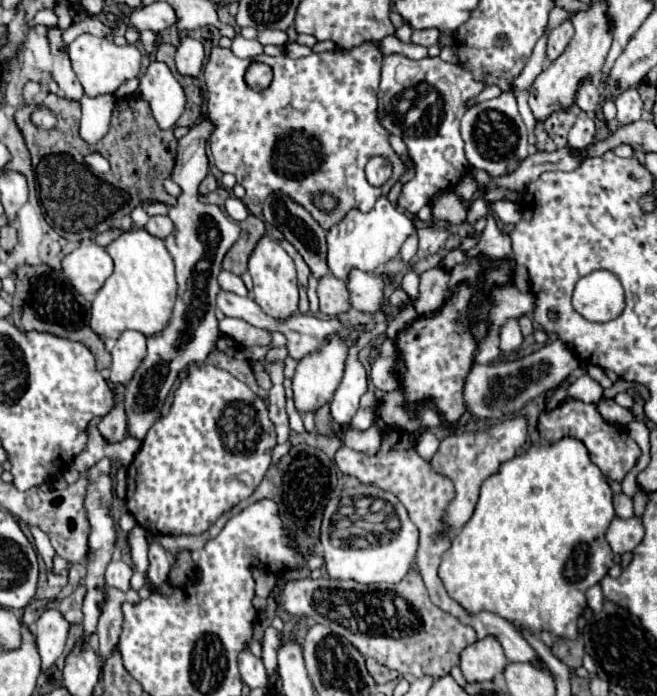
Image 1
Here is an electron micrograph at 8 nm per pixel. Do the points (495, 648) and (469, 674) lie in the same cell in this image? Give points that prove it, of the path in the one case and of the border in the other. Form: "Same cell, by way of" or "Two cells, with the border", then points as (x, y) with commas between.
Same cell, by way of (479, 657)

